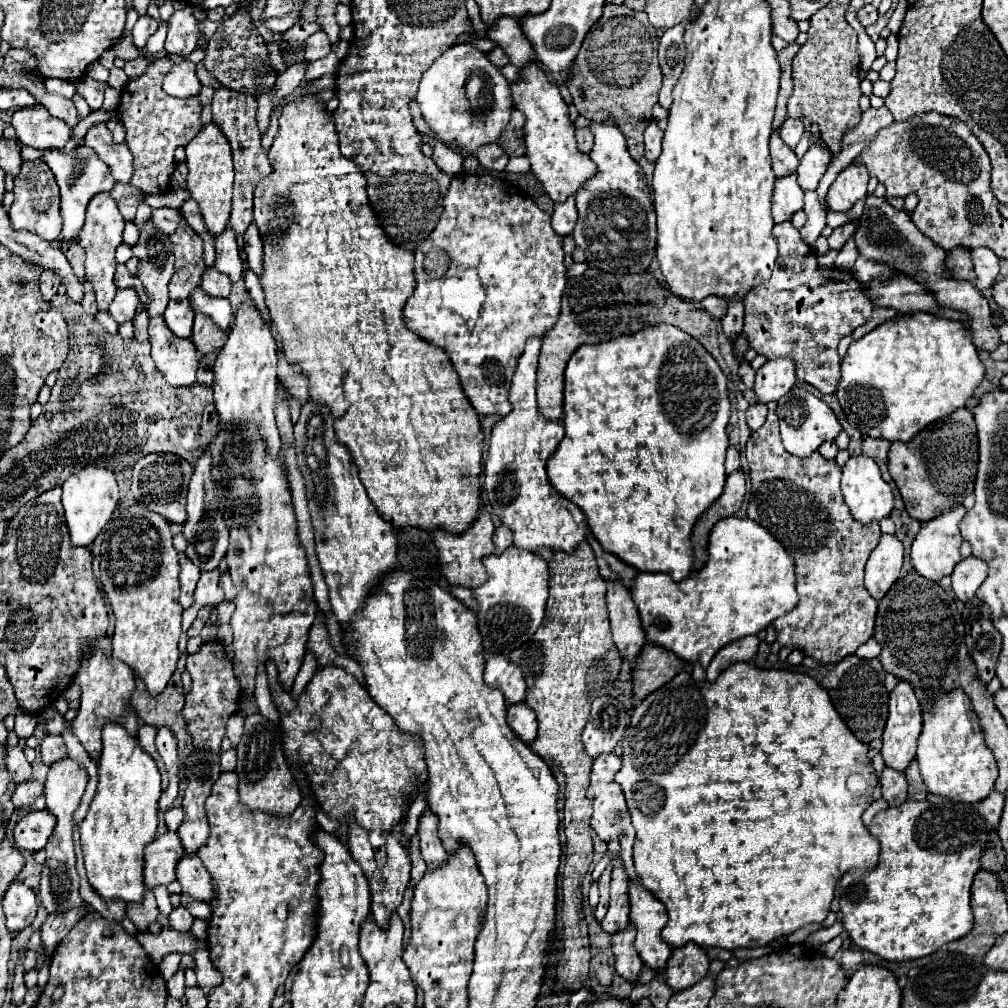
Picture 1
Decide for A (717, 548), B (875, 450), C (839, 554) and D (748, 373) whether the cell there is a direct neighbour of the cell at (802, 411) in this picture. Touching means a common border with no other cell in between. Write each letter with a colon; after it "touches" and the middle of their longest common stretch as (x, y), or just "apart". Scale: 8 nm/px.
A: apart
B: apart
C: touches (782, 440)
D: apart

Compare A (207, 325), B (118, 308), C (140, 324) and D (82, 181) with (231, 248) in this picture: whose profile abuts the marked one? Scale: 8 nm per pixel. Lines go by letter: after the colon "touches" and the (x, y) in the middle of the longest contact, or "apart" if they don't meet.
A: apart
B: apart
C: apart
D: apart

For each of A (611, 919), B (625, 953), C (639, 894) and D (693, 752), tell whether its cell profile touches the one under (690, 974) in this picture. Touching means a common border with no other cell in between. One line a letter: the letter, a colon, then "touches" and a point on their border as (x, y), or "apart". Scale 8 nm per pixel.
A: apart
B: apart
C: touches (667, 959)
D: touches (691, 942)

